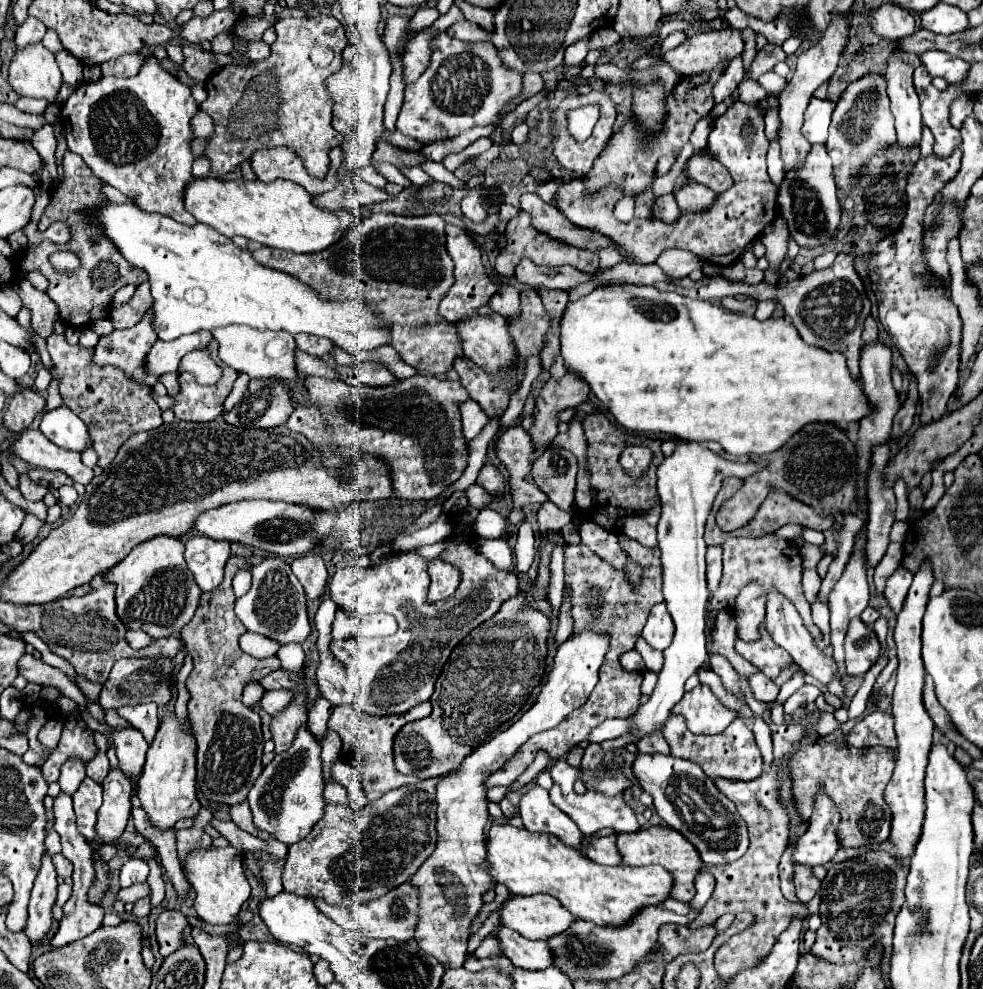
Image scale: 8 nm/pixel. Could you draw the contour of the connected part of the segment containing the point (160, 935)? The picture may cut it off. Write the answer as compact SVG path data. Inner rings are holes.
M164 910L156 918L156 940L160 944L160 954L170 956L178 950L182 940L182 930L187 926L187 917L179 910Z

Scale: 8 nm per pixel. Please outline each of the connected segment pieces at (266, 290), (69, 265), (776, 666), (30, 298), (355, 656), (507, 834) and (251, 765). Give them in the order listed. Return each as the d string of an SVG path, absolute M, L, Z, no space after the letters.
M114 202L94 210L92 216L122 256L148 272L154 298L152 324L160 340L176 340L182 334L228 324L324 336L352 356L388 346L392 340L390 324L364 300L324 300L298 278L258 264L248 248L234 246L230 238L206 224L186 226L160 214L148 214L134 204Z
M54 252L50 256L50 262L60 272L72 272L78 268L78 256L74 256L72 252Z
M760 626L760 640L758 642L742 642L736 640L736 650L754 666L760 668L760 672L764 672L768 678L776 678L790 662L790 654L780 648L778 644L774 644L774 640L770 638L770 634L764 630L764 626Z
M28 280L16 282L14 290L20 294L24 306L30 310L32 330L42 338L48 338L54 332L54 322L58 318L56 304L48 298L46 292L36 290Z
M452 544L444 554L440 554L440 558L448 560L462 572L462 582L450 598L434 602L434 604L430 604L426 598L426 592L428 592L426 564L428 564L428 560L416 556L414 552L396 554L396 556L392 556L390 562L376 566L376 568L366 568L362 574L352 572L352 568L344 568L344 570L338 570L330 578L330 584L328 584L330 598L336 602L338 608L352 612L354 616L386 612L386 614L392 614L398 622L398 632L388 638L346 638L346 640L332 640L332 644L330 644L334 656L346 666L348 676L360 688L360 692L356 694L356 700L354 700L354 708L358 712L370 714L370 716L402 714L402 712L408 712L410 708L414 708L416 704L430 700L430 696L434 692L434 684L436 684L450 652L462 642L462 638L466 638L466 634L470 634L470 630L474 630L476 626L480 626L482 622L492 618L498 612L498 608L502 606L502 602L506 602L508 598L518 594L516 574L514 572L498 572L470 544L458 544L458 546Z
M496 824L488 832L488 862L496 882L506 884L516 896L550 894L576 918L598 926L628 924L642 908L660 906L672 890L672 874L662 866L602 866L566 848L556 836L528 832L510 824Z
M232 556L224 568L224 580L214 592L200 596L194 618L182 628L182 640L192 656L194 670L188 676L188 718L196 736L196 786L210 800L220 804L238 804L246 800L250 788L262 772L262 728L260 716L240 702L242 690L250 682L258 682L266 674L280 668L280 660L254 658L240 650L238 638L246 632L234 614L232 576L236 570L248 568L246 558Z

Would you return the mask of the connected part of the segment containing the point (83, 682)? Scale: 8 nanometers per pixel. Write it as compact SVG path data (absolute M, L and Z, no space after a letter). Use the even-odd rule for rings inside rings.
M76 674L76 686L82 690L82 694L86 694L86 698L90 698L92 702L98 704L98 690L102 690L102 684L88 682L86 678L80 678L80 676Z

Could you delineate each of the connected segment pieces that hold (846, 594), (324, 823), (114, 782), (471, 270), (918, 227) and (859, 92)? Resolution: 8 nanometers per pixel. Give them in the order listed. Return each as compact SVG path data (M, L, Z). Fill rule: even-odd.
M866 528L858 534L854 548L852 548L852 558L848 560L838 584L834 586L834 590L830 592L830 600L828 600L828 608L830 608L830 628L832 628L832 646L834 646L834 660L840 666L840 676L846 676L846 668L844 668L844 636L846 636L846 628L850 618L860 616L862 610L868 606L870 600L870 592L868 592L868 580L866 580Z
M428 778L428 780L420 780L418 784L408 784L408 786L402 786L398 790L390 790L382 798L374 800L372 804L368 804L362 812L354 812L350 806L344 806L344 804L330 804L328 802L326 808L324 808L322 820L318 824L314 824L310 834L304 840L300 840L300 842L296 842L296 844L292 844L288 848L286 864L284 864L284 870L282 870L284 892L296 894L296 896L308 896L308 898L322 898L324 902L328 902L332 906L348 906L352 902L370 902L376 896L384 896L386 892L390 892L390 888L398 888L398 884L404 884L406 880L410 880L412 874L416 874L416 870L424 864L424 860L436 848L436 790L434 790L434 786L438 784L438 780L440 778Z
M110 770L102 788L104 804L98 810L98 840L92 840L100 846L104 846L106 840L118 840L118 836L122 836L132 810L132 784L120 770Z
M446 224L446 250L456 264L456 268L454 268L456 282L448 290L446 298L440 302L440 314L446 320L450 320L450 324L458 324L458 320L466 320L466 318L478 314L478 308L486 306L490 302L490 298L498 292L498 286L492 282L492 278L488 276L488 272L482 264L480 248L472 242L472 238L464 232L464 228L454 226L454 224Z
M956 148L954 154L948 156L948 158L928 156L928 158L920 158L914 164L914 168L908 176L908 184L906 184L906 214L904 214L904 220L892 236L878 242L870 260L866 262L866 272L870 276L872 292L876 294L876 300L878 300L880 324L888 330L894 346L902 352L902 356L908 364L908 370L912 372L912 376L918 382L918 392L920 392L920 398L922 398L922 414L920 414L922 424L930 424L934 418L944 416L946 402L958 386L962 318L958 314L956 304L952 302L950 292L942 292L942 288L930 288L930 276L926 276L926 264L922 264L922 218L924 218L924 210L932 204L932 200L936 200L938 192L942 192L942 188L946 186L946 180L952 180L958 174L960 158L962 158L962 150Z
M868 74L848 86L832 114L830 136L826 150L834 162L836 186L840 190L852 190L858 182L858 170L874 156L884 154L896 142L894 116L890 112L890 100L886 96L886 80L880 74Z

